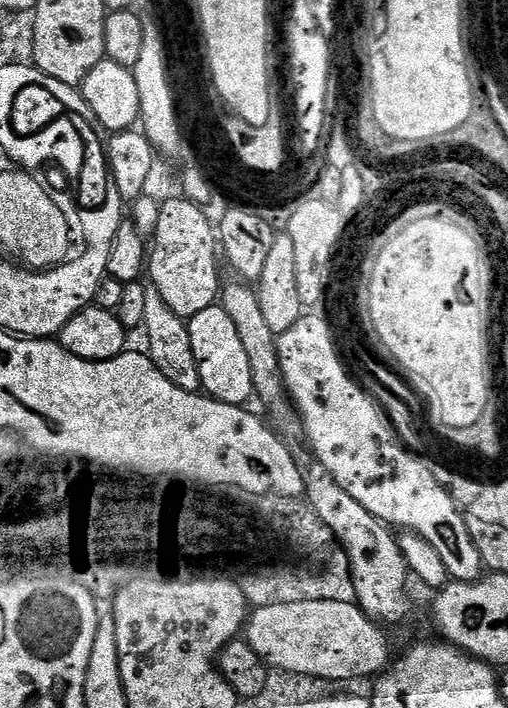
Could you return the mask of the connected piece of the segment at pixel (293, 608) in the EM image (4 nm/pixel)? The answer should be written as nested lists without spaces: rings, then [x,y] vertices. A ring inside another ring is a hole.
[[[290,601],[285,605],[255,609],[246,621],[246,641],[260,655],[265,665],[274,666],[276,668],[273,669],[281,673],[299,678],[317,676],[320,680],[352,680],[355,676],[375,677],[388,667],[388,636],[383,630],[357,603]]]

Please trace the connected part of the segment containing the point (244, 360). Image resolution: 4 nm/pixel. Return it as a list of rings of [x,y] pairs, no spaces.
[[[219,303],[209,306],[206,310],[198,314],[187,317],[186,323],[190,330],[190,346],[194,350],[194,362],[198,362],[198,378],[200,387],[213,400],[221,400],[227,404],[247,405],[248,399],[253,399],[256,387],[254,386],[254,374],[250,374],[250,358],[246,355],[246,350],[242,347],[242,337],[234,327],[234,321],[230,319],[230,314]]]

